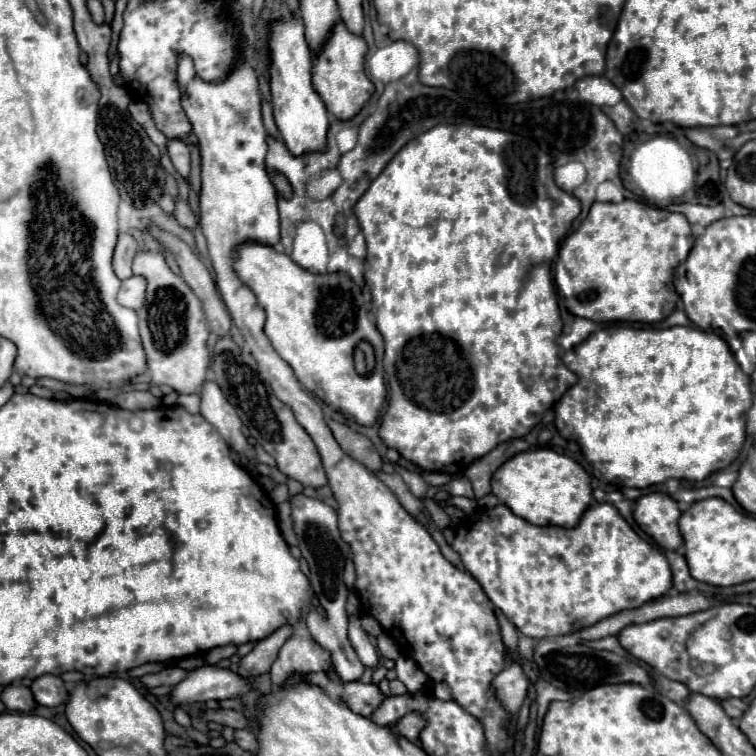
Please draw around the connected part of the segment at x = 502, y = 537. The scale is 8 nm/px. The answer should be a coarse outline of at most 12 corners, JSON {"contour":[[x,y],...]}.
{"contour":[[611,503],[573,529],[479,507],[451,547],[527,637],[671,589]]}

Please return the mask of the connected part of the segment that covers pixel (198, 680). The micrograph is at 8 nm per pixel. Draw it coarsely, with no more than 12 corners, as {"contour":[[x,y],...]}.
{"contour":[[199,667],[177,683],[175,705],[233,699],[249,685],[229,669]]}

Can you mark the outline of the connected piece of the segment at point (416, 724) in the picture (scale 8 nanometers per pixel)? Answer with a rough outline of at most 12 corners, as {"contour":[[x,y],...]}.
{"contour":[[407,713],[397,721],[397,733],[415,741],[423,727],[421,713]]}

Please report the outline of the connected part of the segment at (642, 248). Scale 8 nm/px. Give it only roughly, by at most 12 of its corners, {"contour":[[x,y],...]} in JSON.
{"contour":[[635,199],[593,203],[554,281],[577,317],[655,323],[691,227]]}

